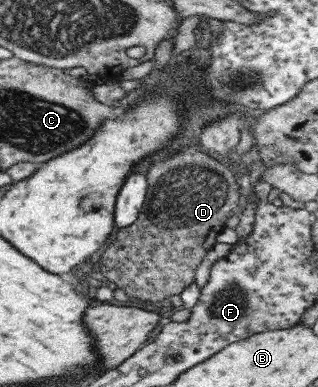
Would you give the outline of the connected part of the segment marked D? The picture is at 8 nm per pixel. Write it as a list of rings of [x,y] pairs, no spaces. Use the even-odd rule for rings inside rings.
[[[194,147],[184,148],[184,152],[174,153],[168,160],[156,161],[147,170],[148,196],[140,211],[140,218],[128,227],[120,227],[110,242],[110,246],[98,257],[98,270],[105,277],[123,288],[134,298],[154,304],[167,303],[172,294],[182,294],[190,284],[196,282],[196,270],[200,270],[202,258],[218,244],[218,234],[228,222],[228,212],[238,208],[240,184],[234,172],[222,164],[222,160],[210,158]]]

